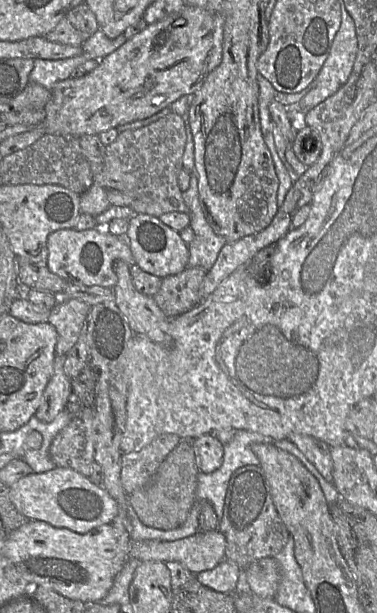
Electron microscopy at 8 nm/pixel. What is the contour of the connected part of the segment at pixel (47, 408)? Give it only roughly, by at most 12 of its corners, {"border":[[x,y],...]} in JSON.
{"border":[[55,356],[52,376],[34,414],[51,422],[66,408],[71,379],[65,356]]}

